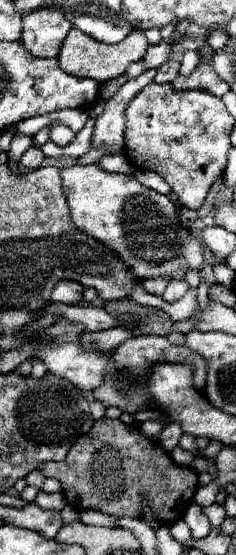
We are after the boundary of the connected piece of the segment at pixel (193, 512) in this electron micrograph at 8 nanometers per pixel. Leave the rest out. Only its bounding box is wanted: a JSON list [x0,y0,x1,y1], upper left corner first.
[182,503,210,539]

